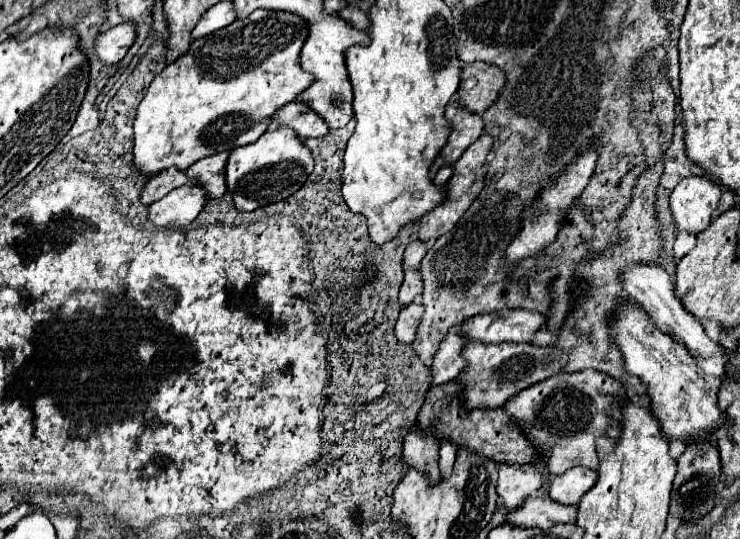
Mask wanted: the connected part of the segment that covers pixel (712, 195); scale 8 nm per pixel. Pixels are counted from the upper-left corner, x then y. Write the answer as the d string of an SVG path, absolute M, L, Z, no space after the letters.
M689 176L681 180L671 194L671 210L677 230L697 234L711 224L711 216L719 204L721 188L705 176Z

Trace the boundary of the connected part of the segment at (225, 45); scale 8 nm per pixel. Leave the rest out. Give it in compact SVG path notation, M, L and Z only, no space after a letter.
M255 10L247 18L239 18L209 36L193 40L191 50L173 64L169 64L151 82L145 98L139 104L133 124L135 166L149 176L155 176L171 166L187 170L193 162L201 158L255 142L267 130L275 112L285 104L293 102L315 82L315 76L307 74L299 64L299 54L307 36L309 22L301 16L293 12Z

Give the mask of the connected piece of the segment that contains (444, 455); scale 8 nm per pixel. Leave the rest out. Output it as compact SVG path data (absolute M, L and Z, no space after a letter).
M443 440L441 442L441 460L439 460L439 470L441 470L443 478L449 478L449 470L453 468L455 454L457 454L457 446L449 440Z

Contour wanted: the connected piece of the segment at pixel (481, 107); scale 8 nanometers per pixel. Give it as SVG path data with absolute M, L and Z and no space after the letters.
M485 62L465 64L457 98L471 112L483 114L489 106L495 104L505 84L507 84L507 78L503 70L499 70L497 66L485 64Z

